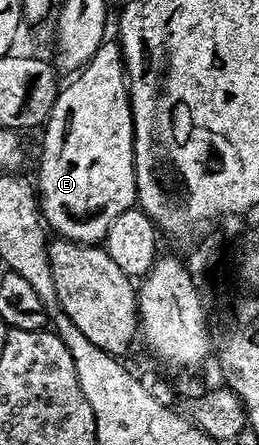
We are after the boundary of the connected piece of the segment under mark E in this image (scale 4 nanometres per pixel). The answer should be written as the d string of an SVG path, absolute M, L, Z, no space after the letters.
M104 41L84 69L73 78L76 79L65 90L63 87L57 93L54 108L42 127L44 143L40 146L38 201L47 229L53 235L65 238L68 242L81 242L83 246L95 246L103 243L116 217L137 205L134 124L132 106L128 103L124 55L120 52L119 41Z

